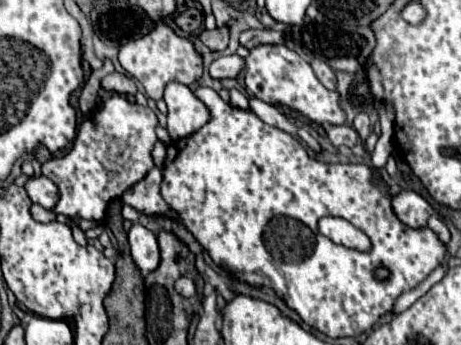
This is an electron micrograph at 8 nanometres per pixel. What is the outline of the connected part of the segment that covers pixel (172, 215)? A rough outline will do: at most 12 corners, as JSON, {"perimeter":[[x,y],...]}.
{"perimeter":[[155,167],[121,199],[139,213],[181,221],[159,193]]}

